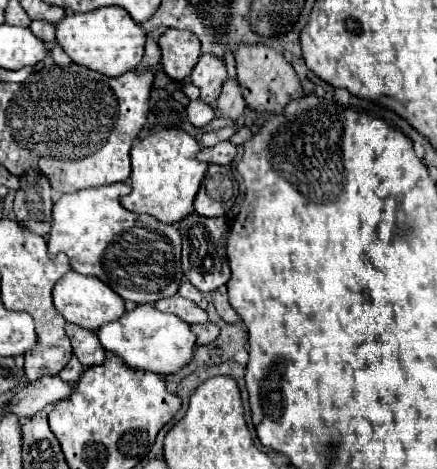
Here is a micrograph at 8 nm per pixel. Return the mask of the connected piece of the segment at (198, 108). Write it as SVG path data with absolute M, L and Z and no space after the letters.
M201 99L197 101L191 101L187 105L187 115L189 115L189 121L195 125L195 127L205 127L213 117L215 113L211 111L211 107L207 103L201 103Z

